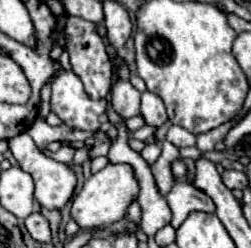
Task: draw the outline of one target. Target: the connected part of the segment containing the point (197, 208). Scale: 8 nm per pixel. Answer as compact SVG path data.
M175 182L165 198L173 212L171 226L175 230L183 224L185 216L189 216L191 212L215 212L213 200L189 182Z

